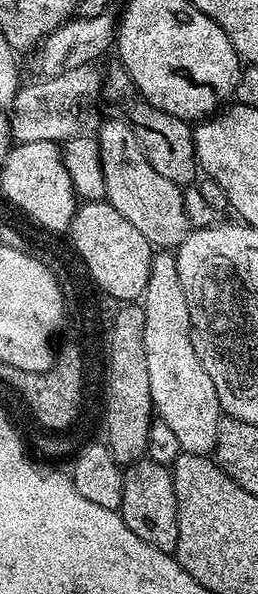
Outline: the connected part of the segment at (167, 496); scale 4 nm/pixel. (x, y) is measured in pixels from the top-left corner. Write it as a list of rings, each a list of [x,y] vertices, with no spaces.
[[[148,458],[125,465],[120,515],[136,538],[148,542],[148,546],[156,546],[156,550],[173,553],[178,547],[178,507],[171,469]]]

